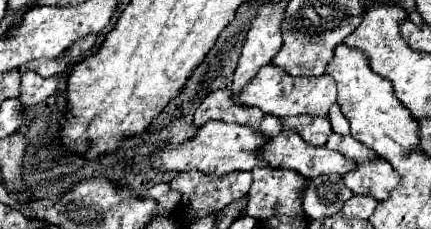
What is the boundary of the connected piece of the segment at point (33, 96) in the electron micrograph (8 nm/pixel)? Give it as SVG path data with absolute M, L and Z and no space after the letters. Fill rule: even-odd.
M26 71L26 73L22 75L18 101L20 101L24 107L42 103L42 101L46 101L46 99L56 91L56 85L58 85L58 79L56 79L56 77L46 77L46 79L44 79L44 77L40 77L38 73L34 73L34 71Z

